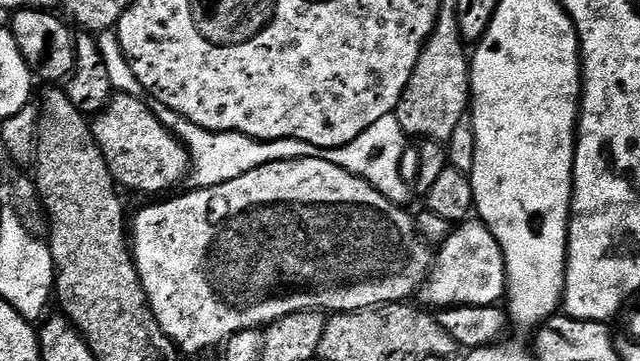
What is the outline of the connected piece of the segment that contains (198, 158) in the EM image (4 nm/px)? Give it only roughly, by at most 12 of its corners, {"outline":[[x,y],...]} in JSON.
{"outline":[[171,111],[190,181],[209,189],[266,163],[294,161],[294,139],[211,133]]}

